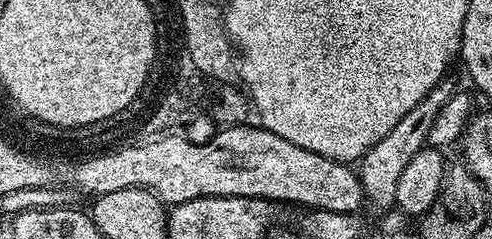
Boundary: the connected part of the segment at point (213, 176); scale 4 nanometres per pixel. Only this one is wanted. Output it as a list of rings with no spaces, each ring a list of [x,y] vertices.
[[[259,125],[226,127],[217,130],[213,135],[216,135],[213,139],[205,138],[203,141],[193,141],[175,133],[156,137],[151,141],[131,145],[114,155],[101,157],[96,163],[87,162],[86,165],[78,165],[78,170],[70,179],[82,190],[89,191],[89,196],[92,197],[118,193],[118,189],[137,187],[143,191],[153,191],[157,199],[165,205],[194,201],[198,197],[233,195],[271,199],[280,205],[297,203],[298,206],[304,207],[303,209],[333,211],[347,215],[359,212],[361,210],[359,207],[365,206],[366,200],[359,174],[347,163],[339,163],[330,157],[310,153],[310,149],[302,149],[302,145],[290,145],[290,141],[282,141],[282,137],[270,133]]]

